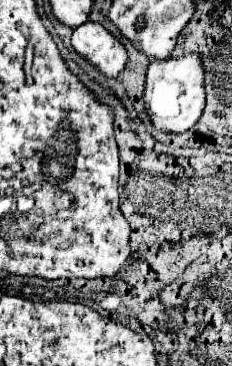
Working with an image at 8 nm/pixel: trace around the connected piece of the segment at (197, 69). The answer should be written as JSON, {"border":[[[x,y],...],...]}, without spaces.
{"border":[[[202,53],[168,57],[166,61],[150,61],[146,75],[146,91],[142,99],[152,123],[160,131],[184,133],[190,127],[194,127],[206,105]]]}

